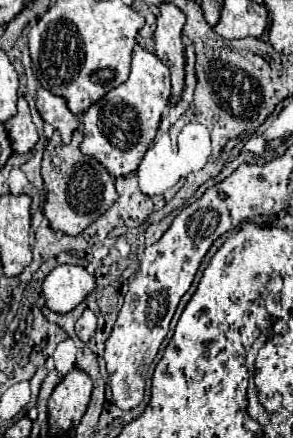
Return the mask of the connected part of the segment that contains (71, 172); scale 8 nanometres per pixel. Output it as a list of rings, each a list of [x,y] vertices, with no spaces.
[[[75,130],[71,142],[63,144],[61,136],[55,132],[45,146],[43,162],[41,162],[41,176],[45,180],[45,190],[47,190],[43,214],[55,232],[63,232],[69,236],[81,234],[101,214],[105,214],[109,206],[117,200],[113,176],[103,168],[99,160],[95,160],[93,156],[85,156],[79,150],[81,140],[83,134]]]

